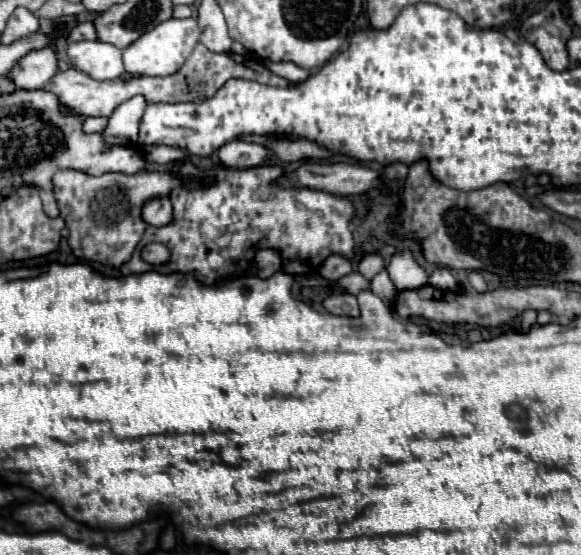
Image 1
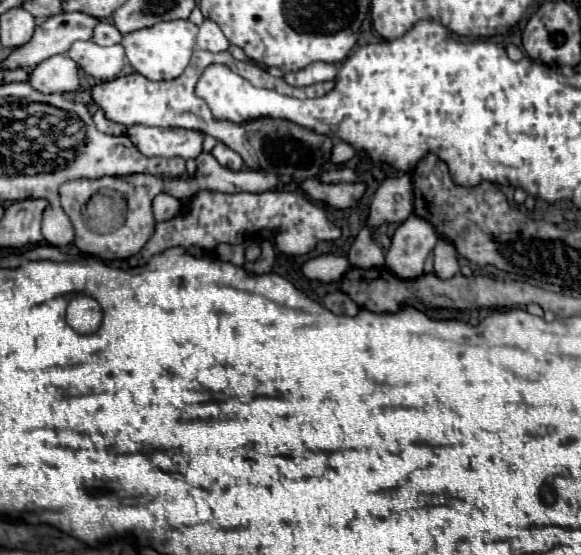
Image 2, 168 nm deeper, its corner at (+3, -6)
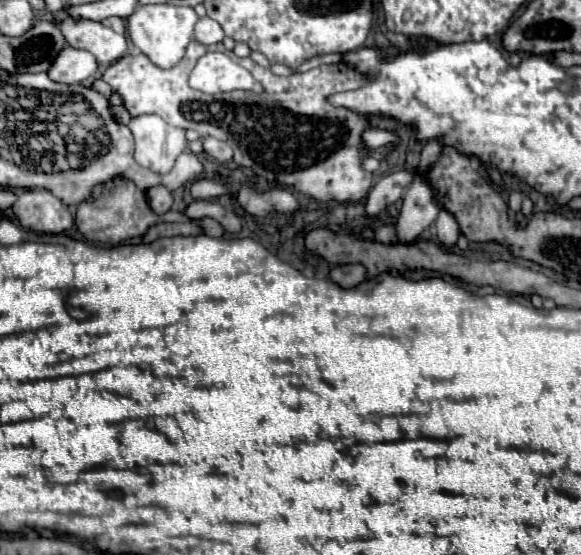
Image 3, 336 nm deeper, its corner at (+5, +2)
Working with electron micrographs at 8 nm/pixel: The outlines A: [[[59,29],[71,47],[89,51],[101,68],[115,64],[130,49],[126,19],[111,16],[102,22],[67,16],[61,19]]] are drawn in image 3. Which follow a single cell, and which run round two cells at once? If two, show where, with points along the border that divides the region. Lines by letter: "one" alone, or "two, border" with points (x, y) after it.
A: two, border (102, 21), (112, 30), (126, 34)

